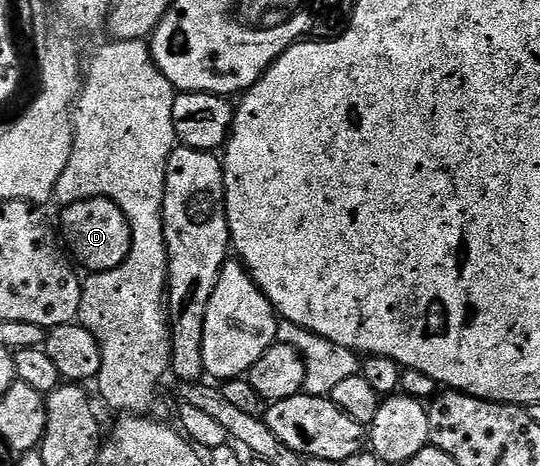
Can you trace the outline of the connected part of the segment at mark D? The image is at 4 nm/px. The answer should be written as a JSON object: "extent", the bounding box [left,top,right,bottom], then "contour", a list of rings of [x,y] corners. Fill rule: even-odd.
{"extent":[57,198,133,273],"contour":[[[85,198],[70,202],[57,220],[59,232],[74,261],[88,273],[114,270],[130,254],[133,233],[126,214],[109,198]]]}

